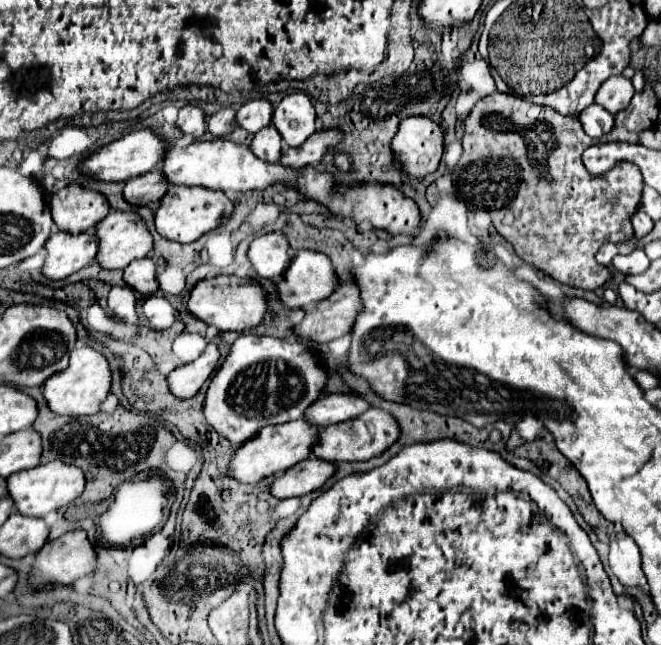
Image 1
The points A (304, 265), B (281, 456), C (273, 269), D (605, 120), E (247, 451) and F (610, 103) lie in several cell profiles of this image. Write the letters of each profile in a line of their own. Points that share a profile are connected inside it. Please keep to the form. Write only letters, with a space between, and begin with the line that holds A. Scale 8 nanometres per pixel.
A
B E
C
D
F

